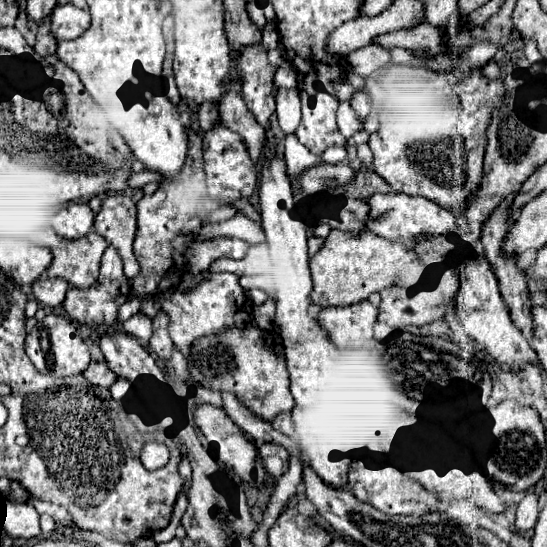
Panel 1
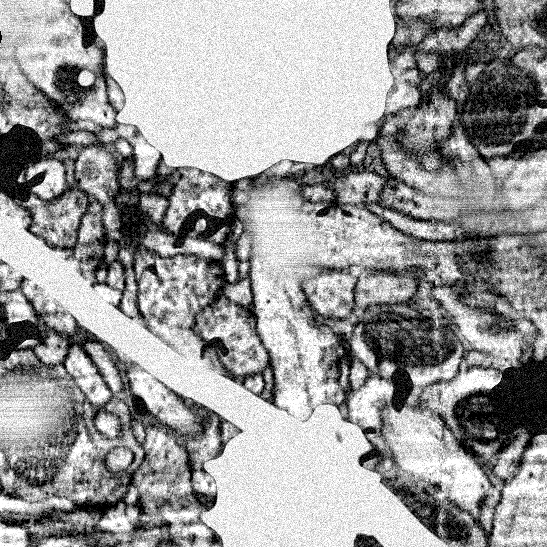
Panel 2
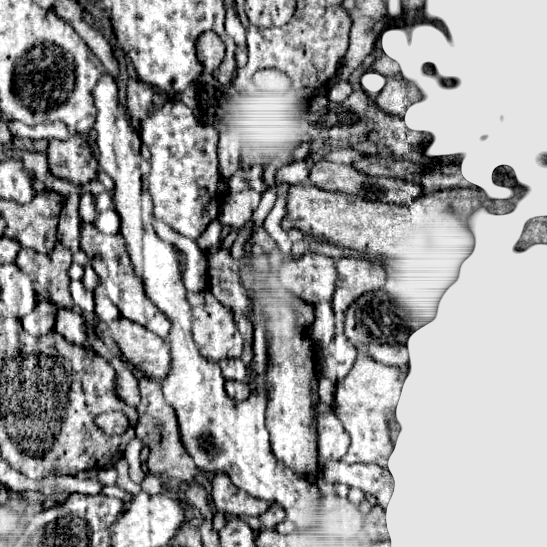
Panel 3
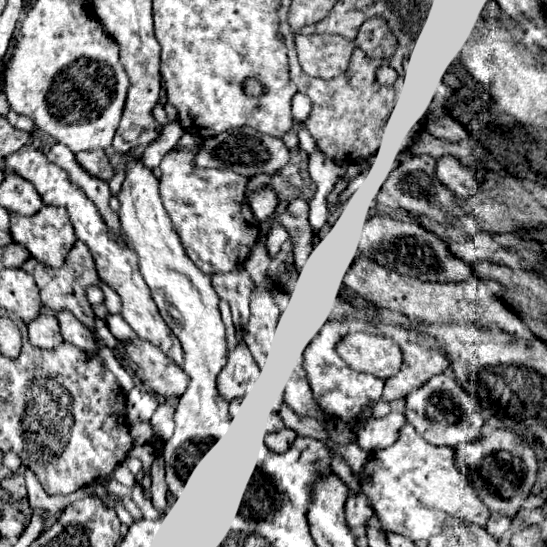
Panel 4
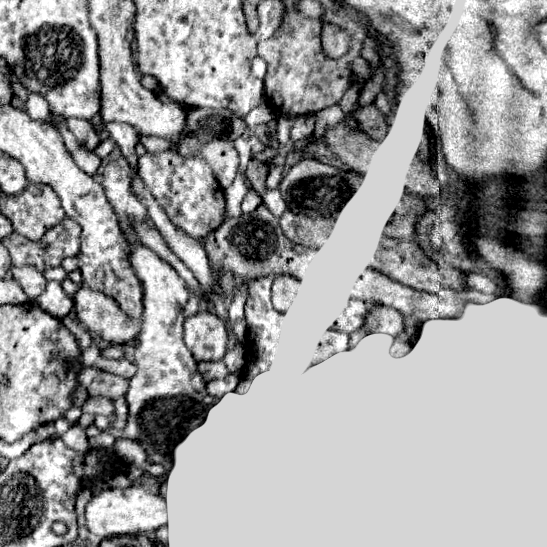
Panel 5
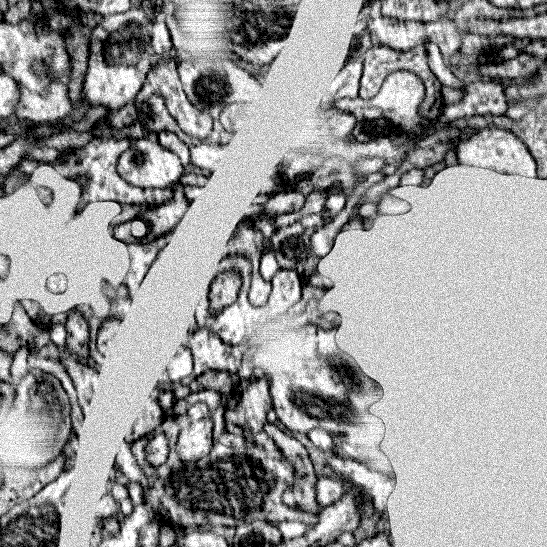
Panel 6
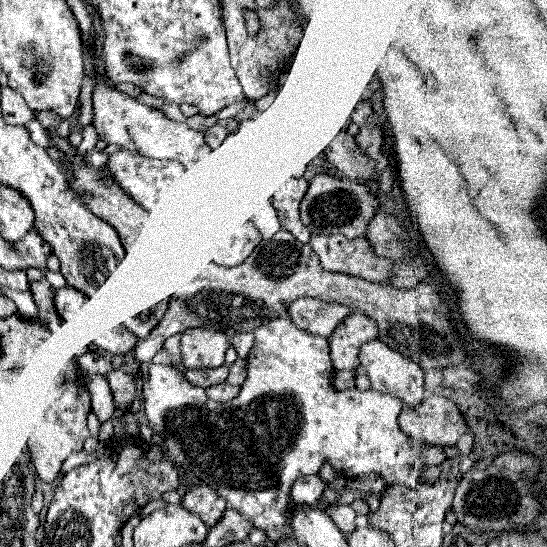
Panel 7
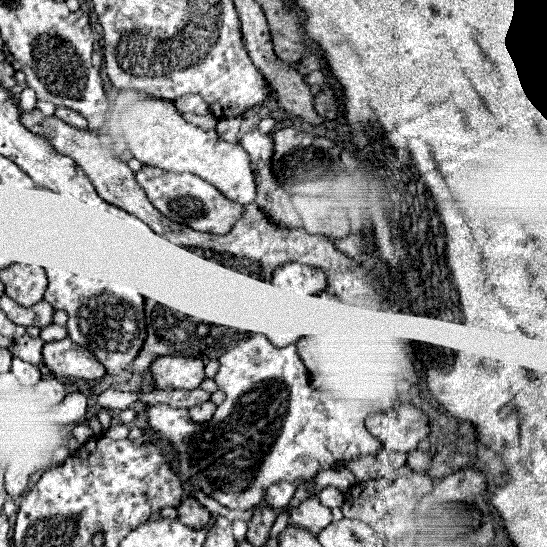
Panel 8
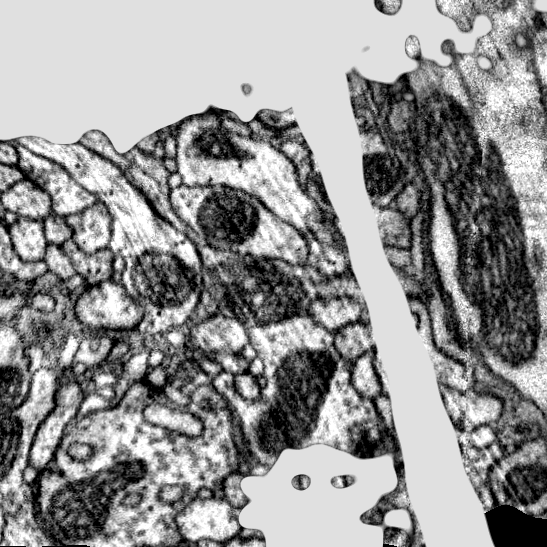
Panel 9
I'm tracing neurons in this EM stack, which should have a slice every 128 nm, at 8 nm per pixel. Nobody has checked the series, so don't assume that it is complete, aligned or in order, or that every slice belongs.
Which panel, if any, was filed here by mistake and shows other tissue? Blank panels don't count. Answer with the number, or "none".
6

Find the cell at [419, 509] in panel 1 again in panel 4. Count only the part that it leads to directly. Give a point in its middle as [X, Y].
[359, 510]

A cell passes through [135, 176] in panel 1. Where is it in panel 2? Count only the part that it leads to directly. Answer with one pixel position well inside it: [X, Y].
[76, 139]

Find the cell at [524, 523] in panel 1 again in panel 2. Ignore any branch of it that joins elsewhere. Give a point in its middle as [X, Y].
[509, 459]

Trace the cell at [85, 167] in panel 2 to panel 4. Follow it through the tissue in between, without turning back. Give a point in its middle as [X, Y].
[96, 162]

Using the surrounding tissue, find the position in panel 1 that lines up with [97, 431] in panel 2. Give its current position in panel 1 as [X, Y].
[144, 452]

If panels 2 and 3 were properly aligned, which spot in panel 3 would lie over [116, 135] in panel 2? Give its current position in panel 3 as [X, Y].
[85, 123]

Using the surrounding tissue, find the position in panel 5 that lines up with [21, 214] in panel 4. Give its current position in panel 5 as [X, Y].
[7, 184]

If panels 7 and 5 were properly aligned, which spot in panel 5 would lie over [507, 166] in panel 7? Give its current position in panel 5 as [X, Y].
[531, 179]

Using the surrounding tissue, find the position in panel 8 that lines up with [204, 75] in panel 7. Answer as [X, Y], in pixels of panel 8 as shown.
[212, 66]

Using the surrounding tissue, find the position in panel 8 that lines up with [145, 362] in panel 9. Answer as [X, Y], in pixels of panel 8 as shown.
[102, 406]

